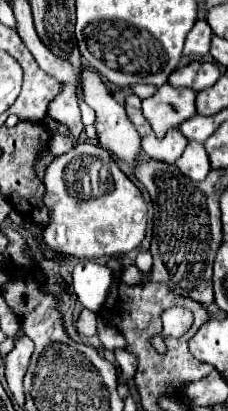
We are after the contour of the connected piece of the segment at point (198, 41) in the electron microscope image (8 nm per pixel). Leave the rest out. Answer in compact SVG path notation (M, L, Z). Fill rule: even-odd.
M198 19L190 33L186 35L184 43L184 55L188 57L204 57L210 51L210 39L212 39L212 29L206 19Z

